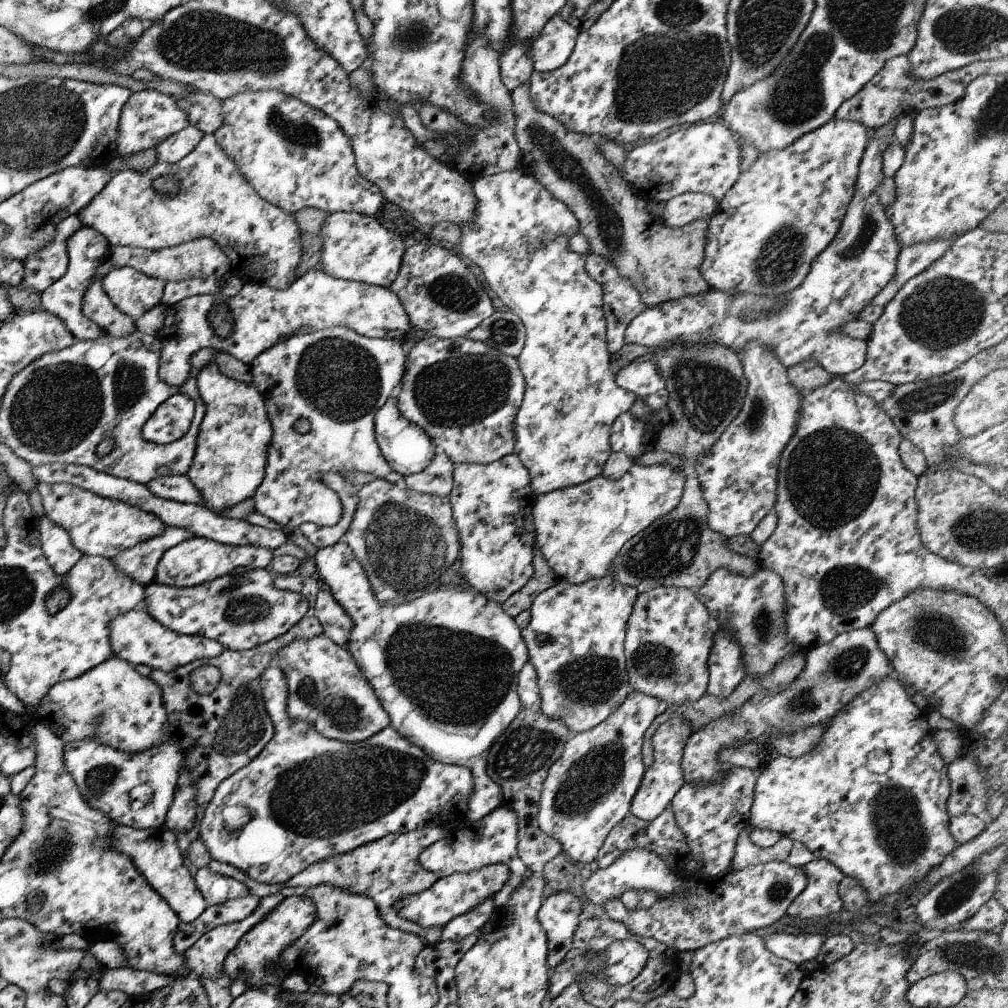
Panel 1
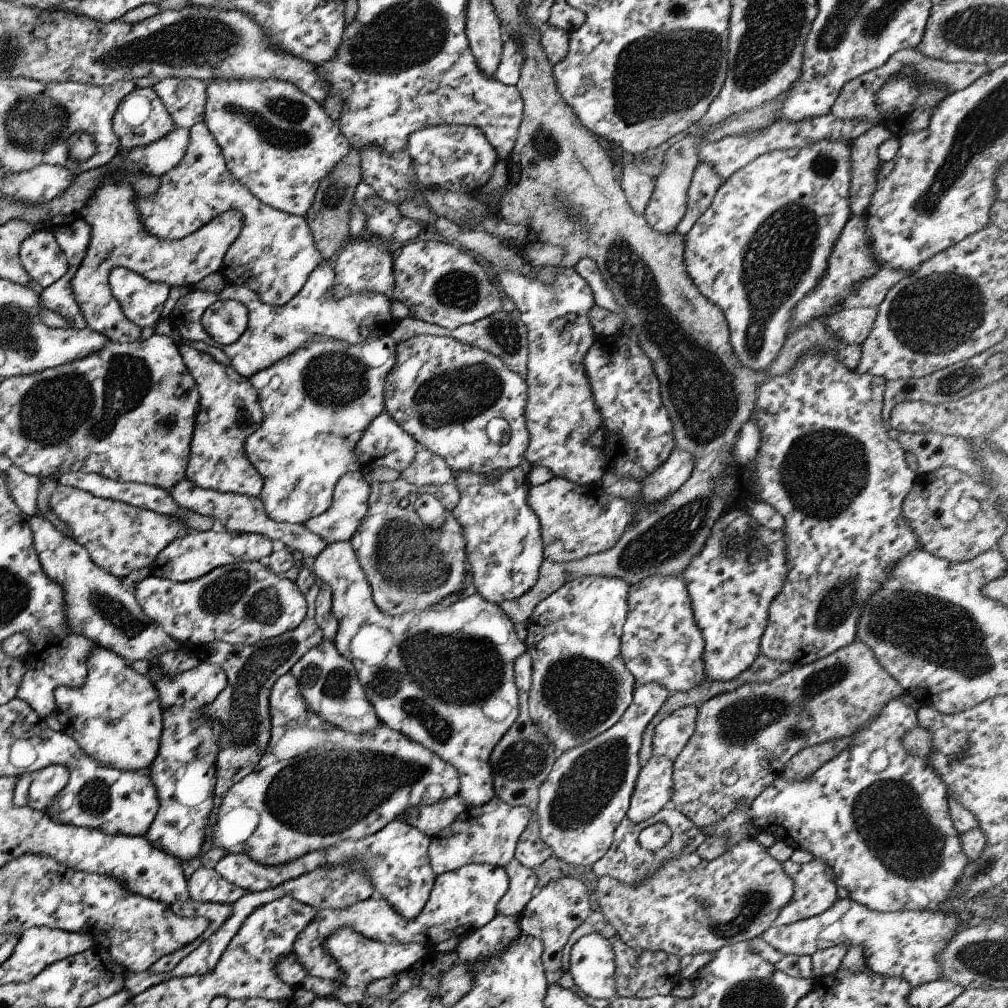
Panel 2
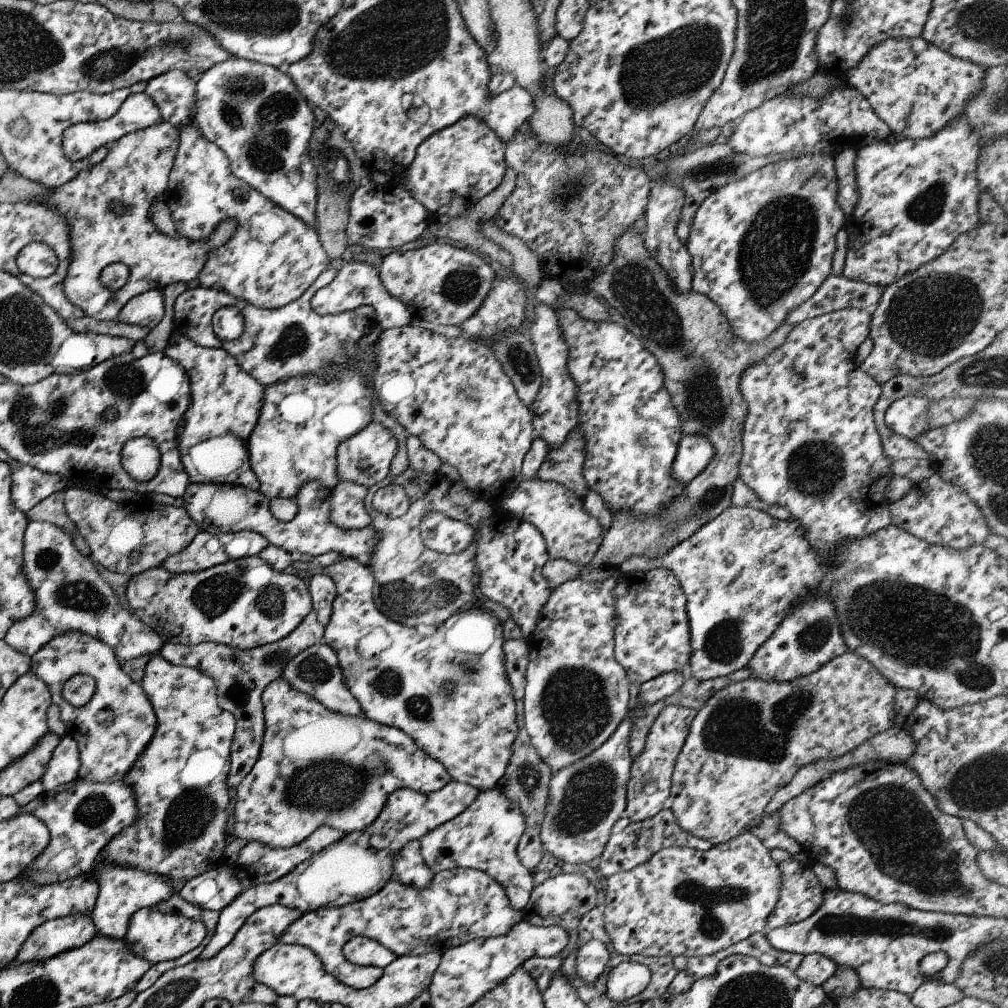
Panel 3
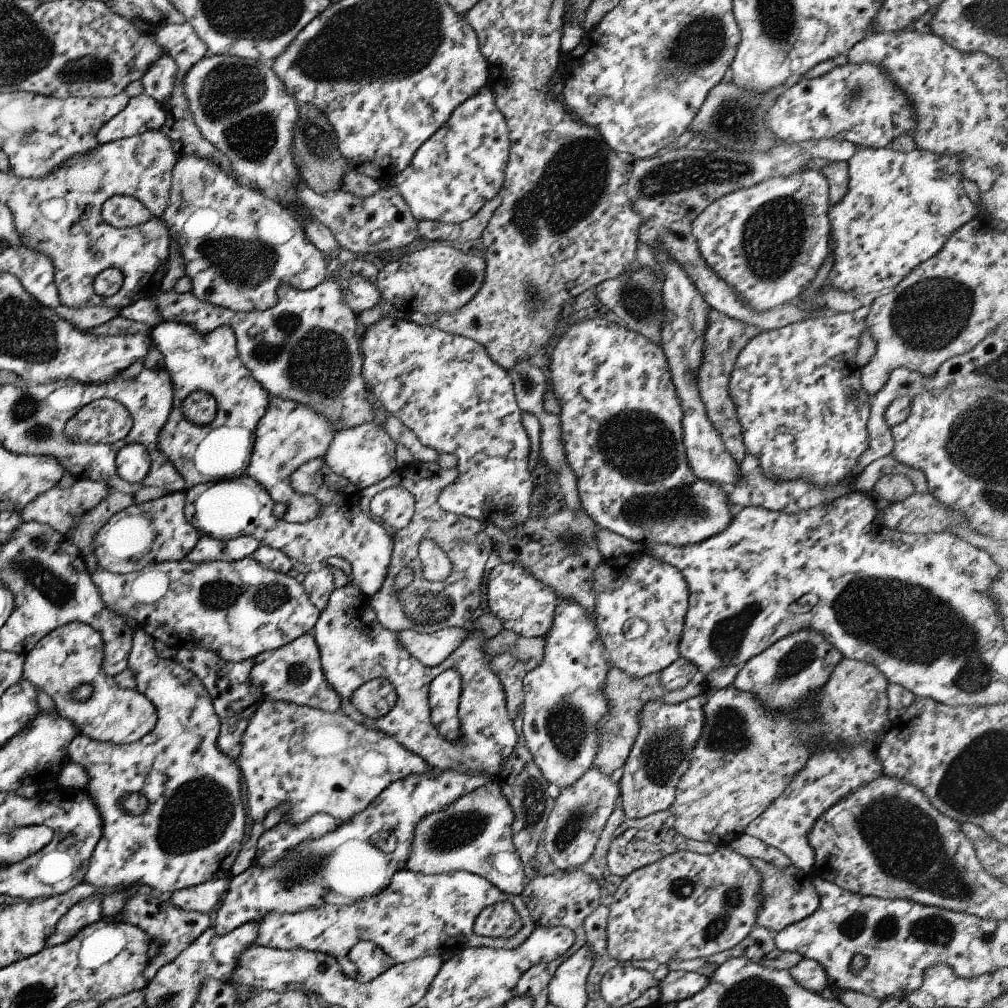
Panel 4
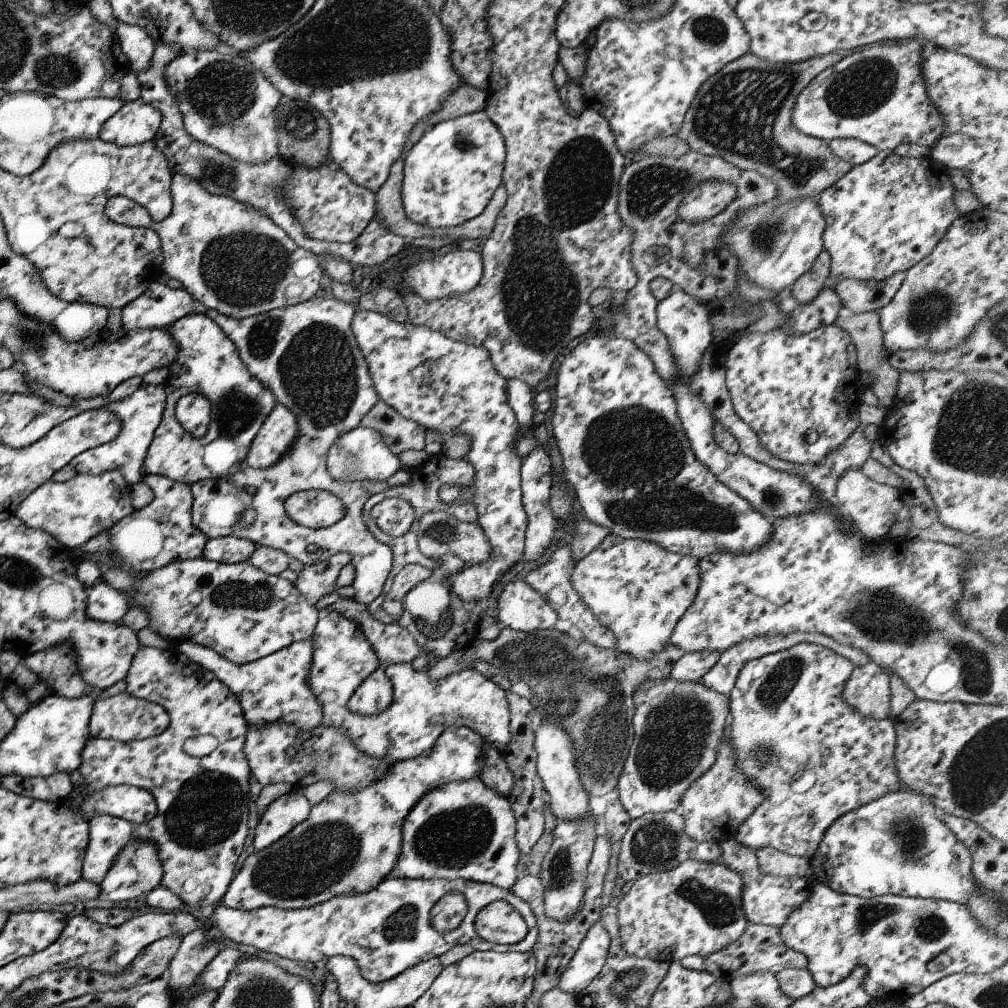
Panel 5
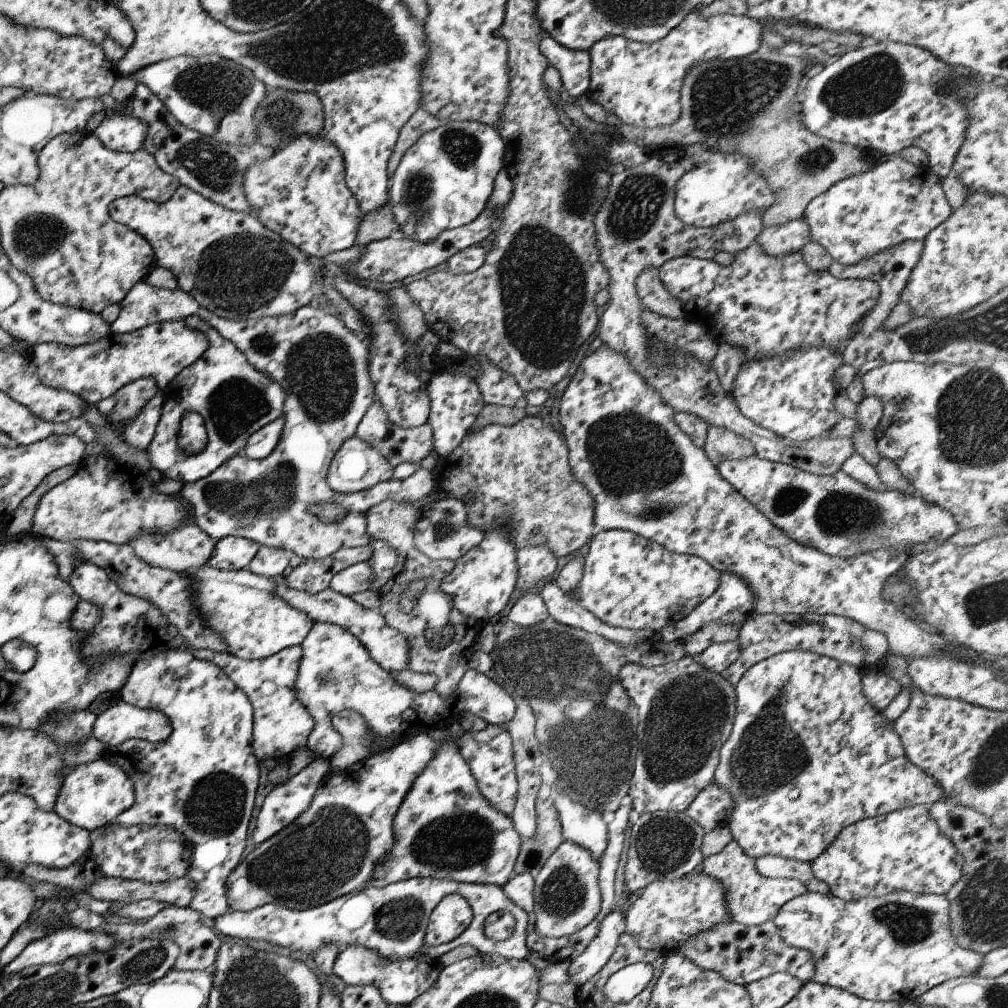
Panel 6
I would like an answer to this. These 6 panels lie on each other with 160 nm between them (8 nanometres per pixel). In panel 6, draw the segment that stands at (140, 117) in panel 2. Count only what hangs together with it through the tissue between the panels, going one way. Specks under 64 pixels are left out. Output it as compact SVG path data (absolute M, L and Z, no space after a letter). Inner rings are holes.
M116 111L111 113L113 114L111 118L104 116L104 119L92 133L106 149L120 153L132 153L139 149L146 133L146 124L144 123L144 120L140 121L131 116L122 116Z

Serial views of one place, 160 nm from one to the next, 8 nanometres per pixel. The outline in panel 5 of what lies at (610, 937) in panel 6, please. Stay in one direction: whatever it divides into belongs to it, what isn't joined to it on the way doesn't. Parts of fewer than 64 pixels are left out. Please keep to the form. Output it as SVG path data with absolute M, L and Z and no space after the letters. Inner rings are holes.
M599 920L595 921L560 972L557 988L578 997L579 992L601 970L611 936Z

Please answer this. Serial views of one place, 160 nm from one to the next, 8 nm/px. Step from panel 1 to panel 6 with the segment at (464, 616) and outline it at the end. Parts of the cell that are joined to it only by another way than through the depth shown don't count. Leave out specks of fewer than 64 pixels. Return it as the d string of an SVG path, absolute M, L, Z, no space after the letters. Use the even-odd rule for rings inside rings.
M312 623L299 646L300 659L294 680L294 691L296 699L313 719L305 745L315 757L329 759L341 748L341 737L332 727L331 719L342 710L358 712L371 726L374 735L385 738L397 735L396 744L410 739L417 733L428 734L436 728L447 730L451 723L460 722L465 711L480 716L487 725L503 726L512 719L514 713L512 692L502 683L487 678L471 667L461 675L453 694L448 699L442 699L432 690L416 693L396 685L392 679L393 673L383 670L373 662L366 648L337 625Z

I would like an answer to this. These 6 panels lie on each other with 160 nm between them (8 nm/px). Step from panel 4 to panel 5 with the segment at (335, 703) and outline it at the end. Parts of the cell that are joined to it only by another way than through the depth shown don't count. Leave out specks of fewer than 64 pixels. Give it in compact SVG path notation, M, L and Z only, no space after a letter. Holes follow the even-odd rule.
M310 638L291 643L277 652L238 665L223 658L206 646L184 642L178 648L191 662L207 669L236 696L247 726L255 729L273 723L295 724L296 729L310 731L321 724L319 703L307 686L312 648Z

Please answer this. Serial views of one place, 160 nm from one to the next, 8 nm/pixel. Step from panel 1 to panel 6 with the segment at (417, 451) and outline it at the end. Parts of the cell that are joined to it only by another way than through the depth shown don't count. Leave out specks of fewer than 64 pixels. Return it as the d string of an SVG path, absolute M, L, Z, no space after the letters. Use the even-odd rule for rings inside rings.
M351 437L335 451L326 472L326 483L336 493L367 490L391 479L393 467L368 442Z

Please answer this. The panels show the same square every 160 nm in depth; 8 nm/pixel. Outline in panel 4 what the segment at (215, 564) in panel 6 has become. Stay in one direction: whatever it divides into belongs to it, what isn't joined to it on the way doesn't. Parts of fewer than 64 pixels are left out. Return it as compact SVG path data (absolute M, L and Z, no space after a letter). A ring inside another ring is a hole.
M201 534L193 550L183 560L192 563L236 561L251 556L259 545L260 542L257 542L253 536L249 535L224 541Z

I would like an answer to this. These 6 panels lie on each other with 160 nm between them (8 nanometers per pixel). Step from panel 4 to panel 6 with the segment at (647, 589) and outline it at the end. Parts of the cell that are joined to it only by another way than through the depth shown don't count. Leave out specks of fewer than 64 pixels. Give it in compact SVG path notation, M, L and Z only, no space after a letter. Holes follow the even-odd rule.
M623 529L598 530L590 538L584 557L581 580L576 588L575 600L601 622L624 629L647 629L651 634L665 625L674 625L687 616L702 600L718 587L720 572L695 555L669 552L654 540L649 540Z

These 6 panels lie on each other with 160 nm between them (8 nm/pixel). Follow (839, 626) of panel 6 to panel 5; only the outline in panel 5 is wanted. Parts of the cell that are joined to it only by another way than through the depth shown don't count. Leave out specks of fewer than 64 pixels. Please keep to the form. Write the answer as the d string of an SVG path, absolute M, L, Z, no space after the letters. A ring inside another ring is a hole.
M792 632L787 634L778 635L761 635L750 639L742 640L737 644L732 644L729 648L726 648L721 652L718 662L712 666L712 669L706 675L701 677L703 684L706 687L715 689L715 692L721 693L726 697L729 691L733 688L737 673L739 669L749 661L758 659L759 657L768 655L769 653L776 653L799 643L813 643L828 649L831 649L835 654L845 657L854 667L858 667L868 663L870 660L869 655L858 648L851 645L846 645L843 643L838 643L833 640L830 636L826 634L821 634L820 632Z

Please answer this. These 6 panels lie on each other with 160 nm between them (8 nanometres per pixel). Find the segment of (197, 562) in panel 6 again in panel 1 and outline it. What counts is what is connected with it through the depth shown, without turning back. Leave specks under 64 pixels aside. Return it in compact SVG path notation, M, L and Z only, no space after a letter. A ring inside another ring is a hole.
M39 483L36 489L41 496L44 516L66 530L73 546L85 555L110 560L119 551L159 536L164 529L164 524L154 514L118 500L97 496L69 483Z

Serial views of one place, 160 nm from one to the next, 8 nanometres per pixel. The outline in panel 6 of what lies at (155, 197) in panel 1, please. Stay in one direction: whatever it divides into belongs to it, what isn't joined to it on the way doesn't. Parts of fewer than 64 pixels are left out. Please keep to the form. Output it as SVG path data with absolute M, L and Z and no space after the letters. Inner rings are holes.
M179 185L175 189L175 192L173 192L173 194L170 196L170 199L162 203L152 200L145 200L141 197L133 195L116 198L109 203L108 213L111 217L111 220L122 224L123 226L127 226L129 230L139 234L139 236L142 236L149 243L149 246L151 246L151 250L154 254L154 264L171 271L175 277L175 280L177 281L177 286L183 292L190 294L190 296L195 299L195 302L199 307L206 308L207 311L216 314L218 317L238 321L260 319L263 317L276 317L279 315L290 315L298 308L309 305L309 301L312 300L311 297L313 294L316 294L314 286L315 283L318 282L319 277L314 275L311 266L307 266L306 258L298 248L295 248L295 246L292 244L285 242L273 231L267 230L267 228L265 228L255 216L249 213L237 212L223 208L221 205L215 204L214 202L211 202L211 200L207 200L207 198L202 197L200 194L197 194L192 190L189 190L183 185Z

